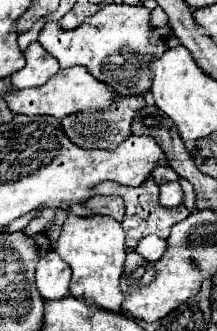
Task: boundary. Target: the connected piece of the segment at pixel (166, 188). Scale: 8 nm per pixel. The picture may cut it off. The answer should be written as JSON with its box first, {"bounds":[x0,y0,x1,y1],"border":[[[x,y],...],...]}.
{"bounds":[160,181,182,207],"border":[[[172,181],[172,183],[162,183],[160,185],[160,205],[164,207],[176,207],[182,203],[182,187],[180,183]]]}

